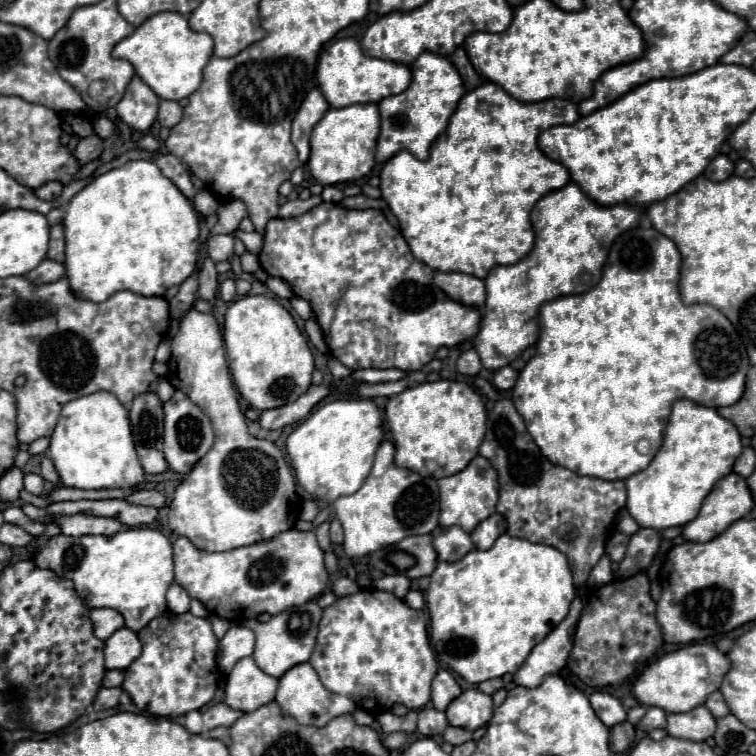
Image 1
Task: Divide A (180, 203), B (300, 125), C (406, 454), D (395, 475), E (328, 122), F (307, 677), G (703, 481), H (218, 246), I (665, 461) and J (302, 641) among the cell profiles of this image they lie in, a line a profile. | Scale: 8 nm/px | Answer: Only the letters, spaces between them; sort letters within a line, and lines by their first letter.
A
B
C
D
E
F
G I
H
J

